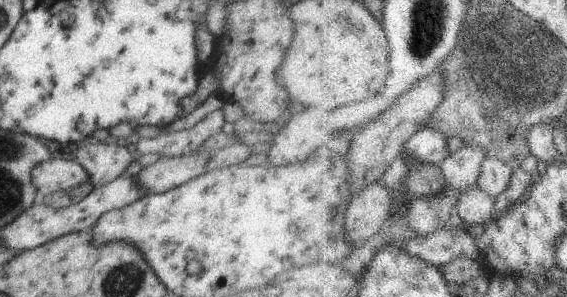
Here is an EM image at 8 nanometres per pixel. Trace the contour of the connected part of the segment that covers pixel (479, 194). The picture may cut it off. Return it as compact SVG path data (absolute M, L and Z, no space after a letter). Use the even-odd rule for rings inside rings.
M479 186L470 188L459 204L459 214L467 225L489 225L497 212L497 197Z

